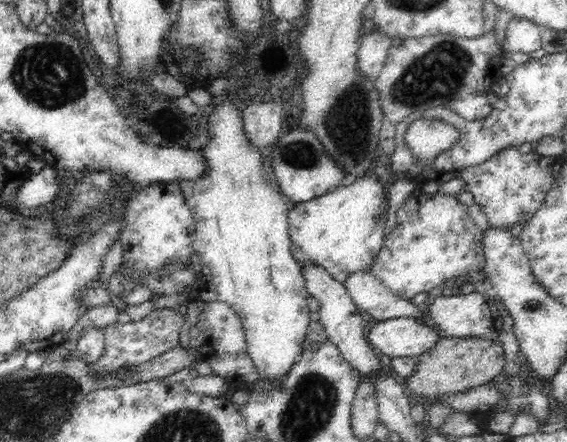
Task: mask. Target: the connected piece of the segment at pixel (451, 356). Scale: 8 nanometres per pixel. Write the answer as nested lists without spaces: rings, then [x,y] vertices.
[[[441,338],[430,351],[418,356],[415,373],[406,378],[406,393],[414,401],[432,403],[438,396],[459,394],[492,382],[505,368],[505,351],[500,341],[489,339]]]

